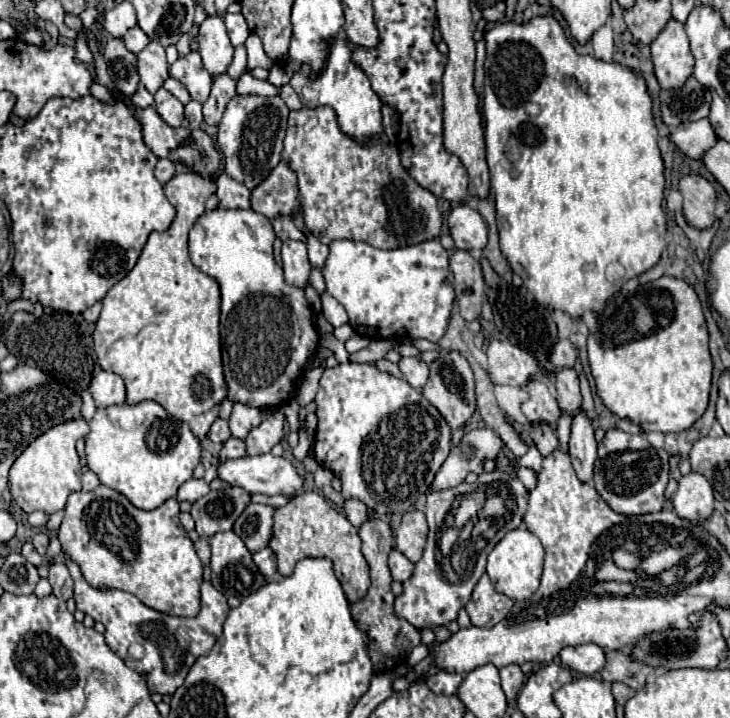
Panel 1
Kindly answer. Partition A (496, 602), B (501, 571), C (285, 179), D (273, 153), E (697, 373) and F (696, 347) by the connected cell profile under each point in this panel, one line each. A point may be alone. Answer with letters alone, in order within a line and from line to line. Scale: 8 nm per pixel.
A
B
C
D
E F

